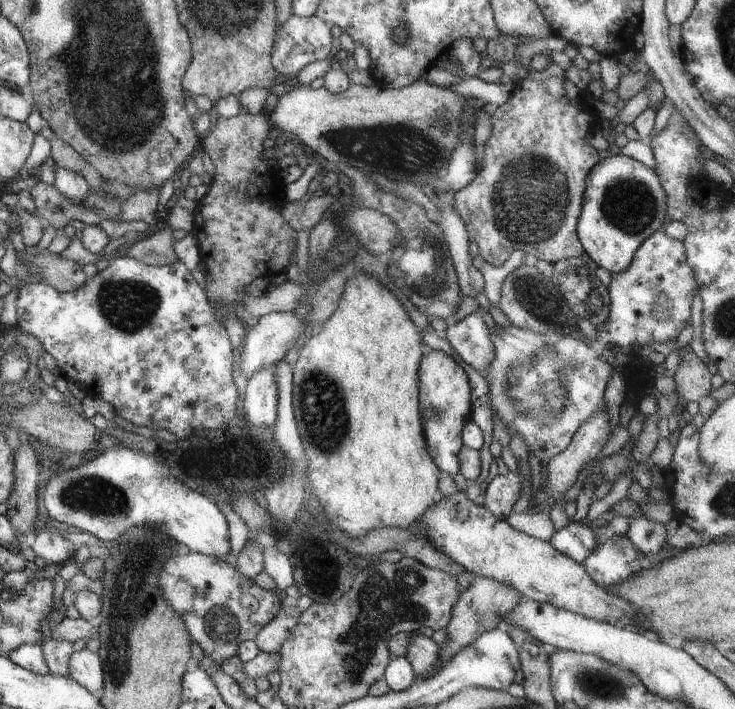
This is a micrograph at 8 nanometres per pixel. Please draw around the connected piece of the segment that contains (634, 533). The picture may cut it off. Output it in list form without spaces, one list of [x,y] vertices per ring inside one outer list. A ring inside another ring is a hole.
[[[636,515],[632,518],[625,537],[637,551],[649,559],[651,566],[655,566],[658,563],[655,557],[666,544],[667,530],[665,524]]]

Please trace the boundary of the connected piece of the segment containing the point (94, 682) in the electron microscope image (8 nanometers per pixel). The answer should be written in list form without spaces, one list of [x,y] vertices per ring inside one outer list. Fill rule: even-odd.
[[[87,648],[74,652],[69,658],[68,668],[68,678],[87,691],[92,693],[103,687],[103,662]]]

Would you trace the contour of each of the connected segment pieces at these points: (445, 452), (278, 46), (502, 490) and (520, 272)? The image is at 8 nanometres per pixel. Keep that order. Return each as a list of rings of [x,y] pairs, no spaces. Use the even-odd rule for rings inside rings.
[[[432,351],[421,358],[418,369],[418,408],[422,419],[422,434],[427,453],[441,475],[451,478],[459,473],[458,453],[462,448],[461,434],[464,424],[470,419],[471,390],[465,372],[443,352]]]
[[[292,15],[278,26],[274,36],[272,52],[270,53],[270,62],[280,80],[294,78],[309,63],[321,61],[327,57],[331,50],[332,42],[330,27],[314,15],[311,17]]]
[[[517,472],[497,474],[483,492],[484,506],[495,518],[506,519],[521,492],[521,476]]]
[[[521,265],[513,270],[503,280],[500,292],[498,308],[513,327],[537,335],[552,333],[561,337],[583,338],[577,326],[577,318],[567,306],[569,297],[560,294],[555,280],[540,276],[534,267]]]

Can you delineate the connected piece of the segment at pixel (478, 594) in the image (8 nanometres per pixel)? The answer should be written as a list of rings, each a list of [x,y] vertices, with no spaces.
[[[472,576],[467,589],[461,589],[457,601],[452,607],[449,623],[445,626],[448,636],[447,644],[438,648],[440,662],[438,666],[427,676],[421,679],[429,678],[444,662],[453,657],[459,650],[473,643],[483,632],[495,629],[501,626],[501,620],[504,613],[514,608],[521,600],[521,594],[511,586],[505,585],[500,581],[481,577]]]

